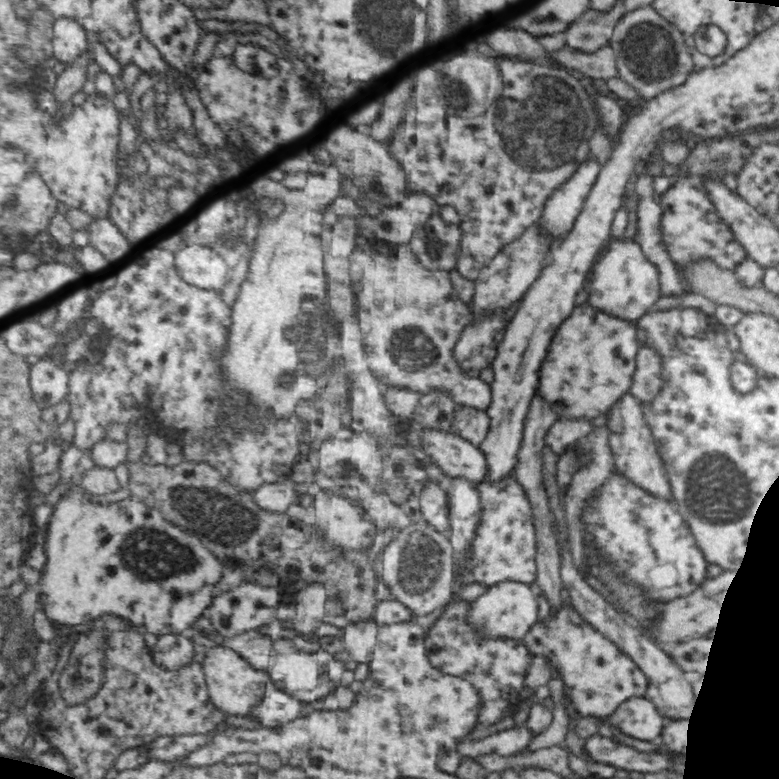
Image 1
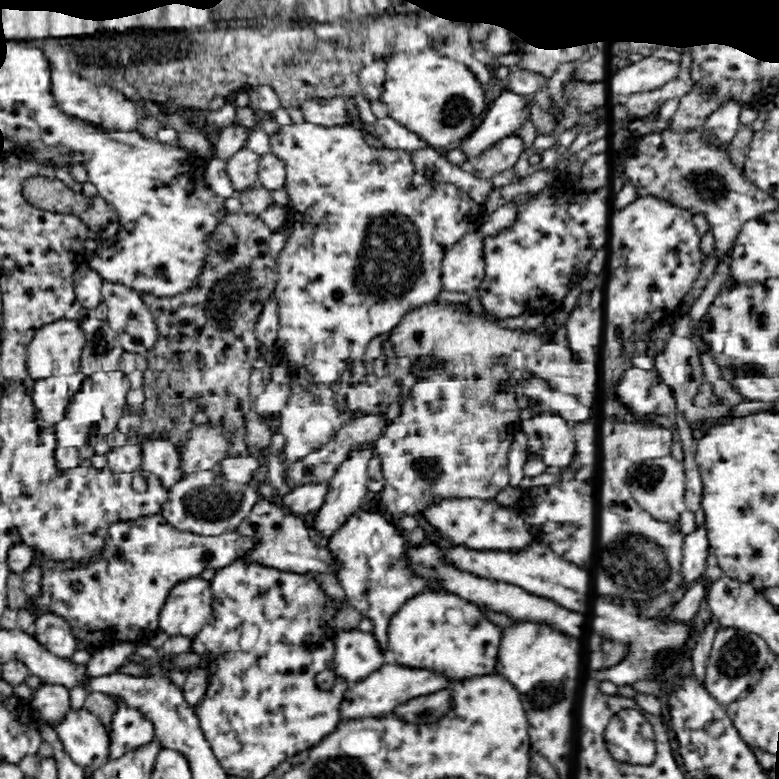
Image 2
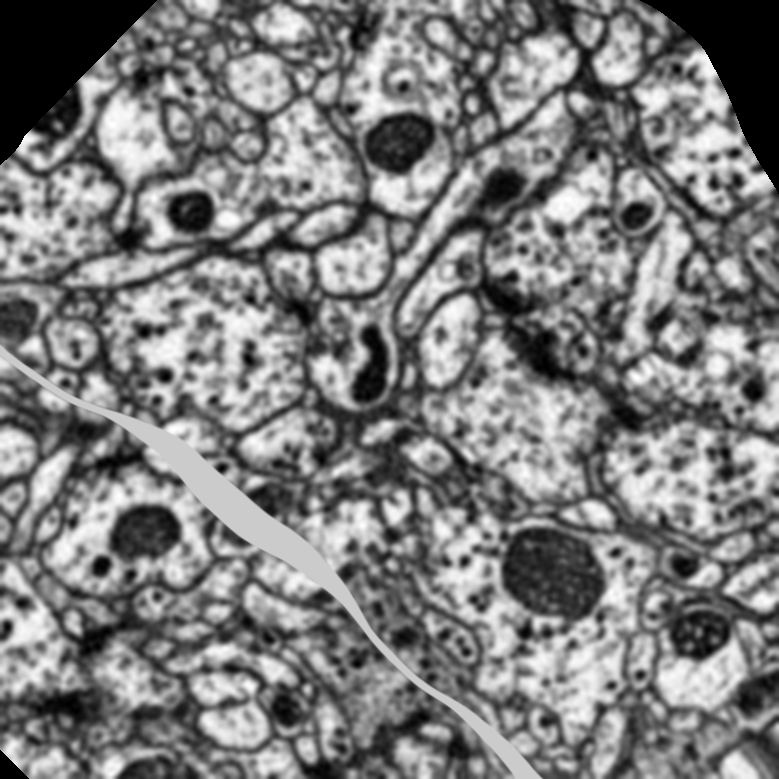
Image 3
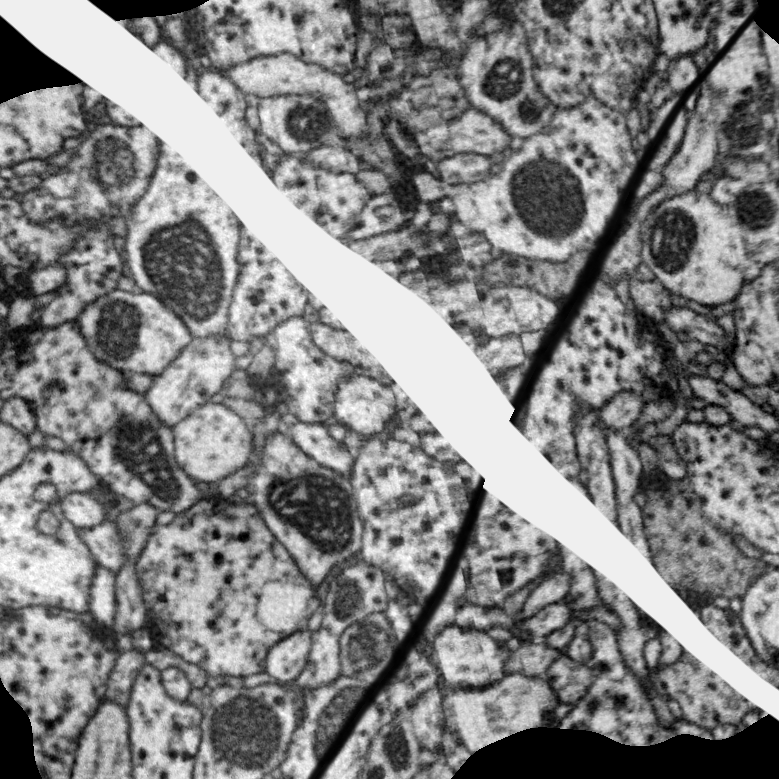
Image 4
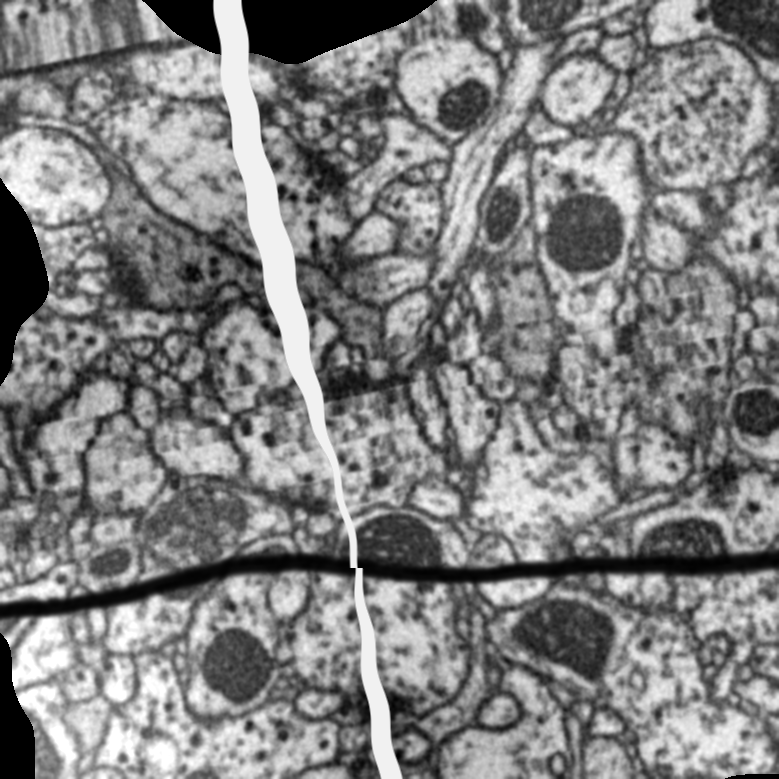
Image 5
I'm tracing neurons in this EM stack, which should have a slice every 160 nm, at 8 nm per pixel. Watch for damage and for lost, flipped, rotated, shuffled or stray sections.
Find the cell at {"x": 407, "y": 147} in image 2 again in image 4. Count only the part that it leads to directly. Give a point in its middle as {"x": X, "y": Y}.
{"x": 649, "y": 298}

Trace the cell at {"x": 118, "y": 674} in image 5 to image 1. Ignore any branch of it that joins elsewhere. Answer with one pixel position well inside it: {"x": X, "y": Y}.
{"x": 636, "y": 717}

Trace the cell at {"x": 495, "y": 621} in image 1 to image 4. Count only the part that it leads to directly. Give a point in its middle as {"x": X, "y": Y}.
{"x": 284, "y": 660}

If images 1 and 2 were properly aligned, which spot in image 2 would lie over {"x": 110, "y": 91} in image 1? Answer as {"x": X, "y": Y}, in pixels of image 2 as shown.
{"x": 625, "y": 116}

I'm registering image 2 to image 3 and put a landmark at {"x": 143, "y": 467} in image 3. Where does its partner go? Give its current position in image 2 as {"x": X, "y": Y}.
{"x": 155, "y": 621}

